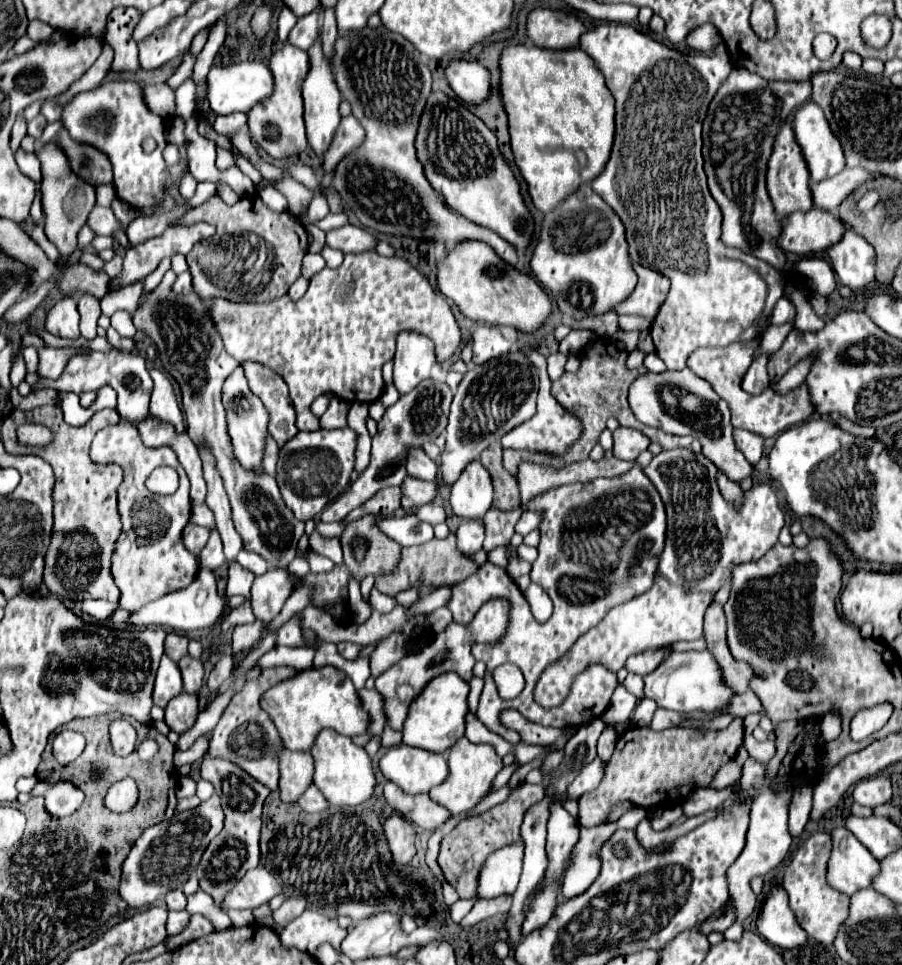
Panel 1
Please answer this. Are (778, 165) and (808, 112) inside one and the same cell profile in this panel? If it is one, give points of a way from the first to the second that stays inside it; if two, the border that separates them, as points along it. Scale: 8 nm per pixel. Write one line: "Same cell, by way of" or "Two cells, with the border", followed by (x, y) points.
Two cells, with the border (790, 122), (795, 134), (796, 144), (799, 144), (800, 152), (803, 154), (804, 162), (807, 164), (810, 180)

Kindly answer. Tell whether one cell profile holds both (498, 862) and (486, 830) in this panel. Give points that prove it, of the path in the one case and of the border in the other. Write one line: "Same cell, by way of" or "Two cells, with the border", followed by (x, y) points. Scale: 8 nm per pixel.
Two cells, with the border (475, 899), (478, 874), (487, 857), (491, 853), (521, 839)

